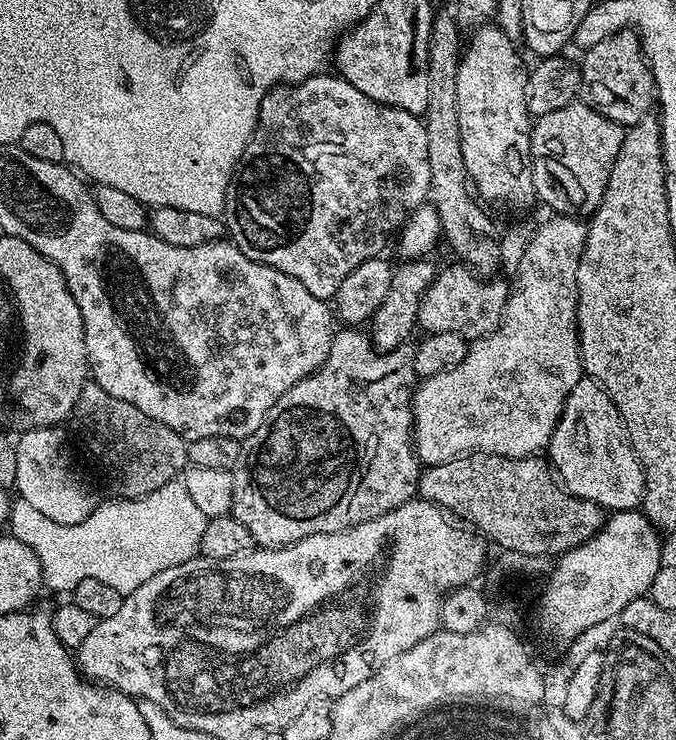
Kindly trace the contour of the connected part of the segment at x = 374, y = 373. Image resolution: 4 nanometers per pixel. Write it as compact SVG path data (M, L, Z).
M344 326L333 335L330 342L330 354L326 354L326 362L317 372L311 372L298 386L290 386L274 406L266 414L262 426L244 437L236 467L231 469L234 478L234 502L231 515L246 530L250 530L250 538L253 545L261 548L284 548L288 544L298 542L302 538L310 538L314 534L330 534L352 528L355 524L366 522L370 518L378 518L417 495L420 483L422 465L416 458L416 450L412 447L412 394L413 385L418 377L412 365L412 352L407 347L390 350L389 352L377 352L373 348L369 333L356 326Z

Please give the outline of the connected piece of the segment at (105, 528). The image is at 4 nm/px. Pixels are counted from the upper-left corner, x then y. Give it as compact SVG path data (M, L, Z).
M183 479L171 480L166 486L146 494L140 500L125 500L123 498L111 498L105 502L97 503L90 515L77 524L63 524L62 522L50 522L46 514L40 513L30 502L19 498L13 499L12 512L6 521L10 526L10 535L26 542L34 550L38 558L40 568L44 571L44 584L52 587L56 592L71 593L82 578L99 578L106 582L106 586L114 586L121 594L127 594L138 590L142 582L150 582L154 574L162 570L170 570L187 560L197 559L202 542L202 530L206 530L209 517L198 510L197 504L190 498L186 491Z

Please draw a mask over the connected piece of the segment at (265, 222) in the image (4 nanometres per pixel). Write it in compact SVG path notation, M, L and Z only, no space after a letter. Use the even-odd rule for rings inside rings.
M272 88L262 98L256 129L252 131L252 137L244 147L228 183L222 219L231 243L236 244L238 250L246 254L246 258L274 270L282 270L282 274L290 274L290 278L302 282L302 286L306 286L306 290L310 290L314 298L328 302L335 297L338 286L342 286L342 278L346 278L350 270L361 266L367 260L379 257L384 252L382 250L387 246L388 239L391 236L393 239L415 208L429 199L430 154L426 150L424 121L401 108L391 108L374 102L374 98L366 98L362 90L356 90L356 100L280 100L280 96L292 96L292 92L277 92Z

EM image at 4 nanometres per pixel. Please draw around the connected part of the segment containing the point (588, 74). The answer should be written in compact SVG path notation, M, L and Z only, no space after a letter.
M635 31L616 32L602 42L587 45L583 52L584 57L578 60L578 67L580 86L587 103L621 126L637 124L649 115L654 106L652 71L648 69L644 45Z

